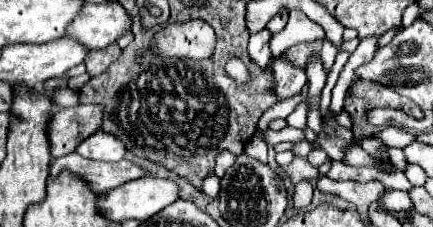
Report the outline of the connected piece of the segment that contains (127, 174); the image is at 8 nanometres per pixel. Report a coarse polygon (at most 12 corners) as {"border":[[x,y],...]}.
{"border":[[77,152],[49,162],[49,176],[65,170],[95,194],[143,176],[129,160],[93,162]]}

